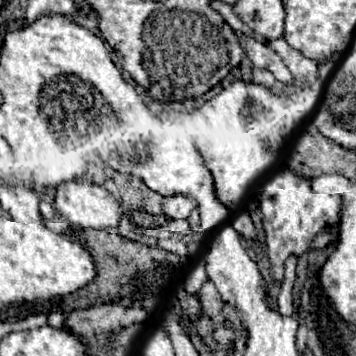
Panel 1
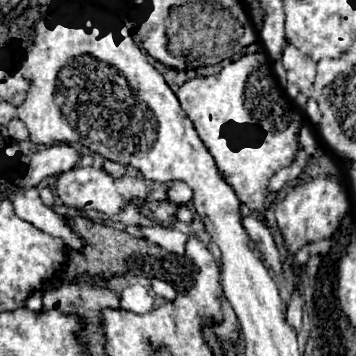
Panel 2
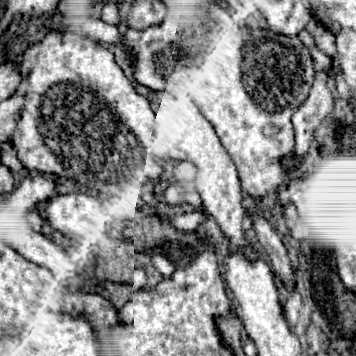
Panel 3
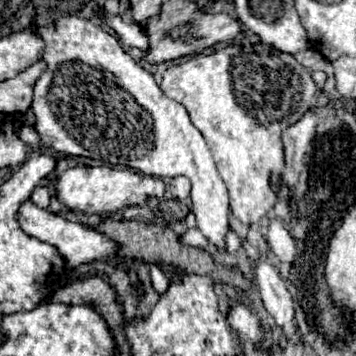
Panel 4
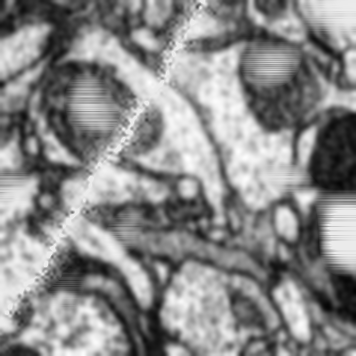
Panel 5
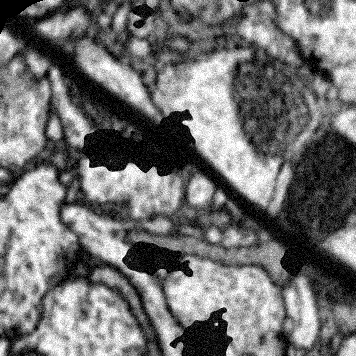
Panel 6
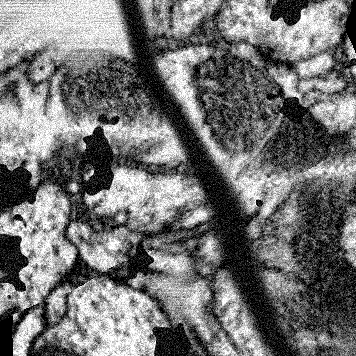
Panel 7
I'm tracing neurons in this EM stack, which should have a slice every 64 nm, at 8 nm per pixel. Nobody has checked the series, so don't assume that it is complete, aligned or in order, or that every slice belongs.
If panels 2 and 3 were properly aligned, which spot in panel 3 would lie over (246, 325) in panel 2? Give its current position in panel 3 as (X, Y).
(244, 307)

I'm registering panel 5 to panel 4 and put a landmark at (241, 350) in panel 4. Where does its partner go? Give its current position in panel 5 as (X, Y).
(246, 340)

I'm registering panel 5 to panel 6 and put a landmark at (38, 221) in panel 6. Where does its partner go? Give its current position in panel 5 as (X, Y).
(25, 243)

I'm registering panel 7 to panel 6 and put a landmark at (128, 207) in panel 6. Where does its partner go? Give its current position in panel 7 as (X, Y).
(129, 218)

